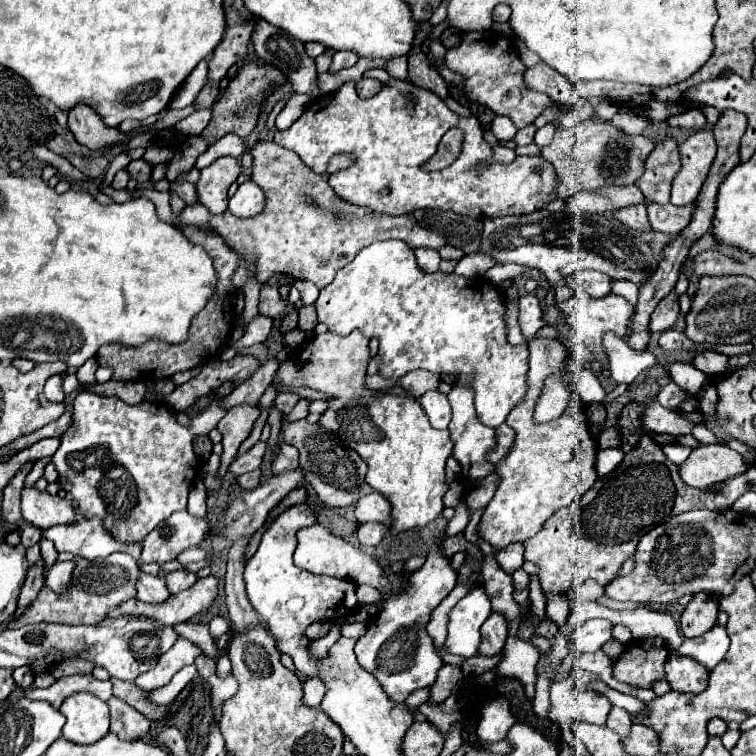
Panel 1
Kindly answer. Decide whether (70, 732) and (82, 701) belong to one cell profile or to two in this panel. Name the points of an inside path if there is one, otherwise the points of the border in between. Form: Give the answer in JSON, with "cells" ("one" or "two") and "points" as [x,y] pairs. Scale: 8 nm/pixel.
{"cells":"one","points":[[76,726]]}

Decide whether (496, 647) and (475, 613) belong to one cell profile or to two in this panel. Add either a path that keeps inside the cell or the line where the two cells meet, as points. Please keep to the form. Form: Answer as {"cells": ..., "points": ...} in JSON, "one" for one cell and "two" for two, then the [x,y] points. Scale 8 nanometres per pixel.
{"cells":"two","points":[[479,655],[479,645],[481,644],[481,627],[482,624],[492,615],[493,611]]}

